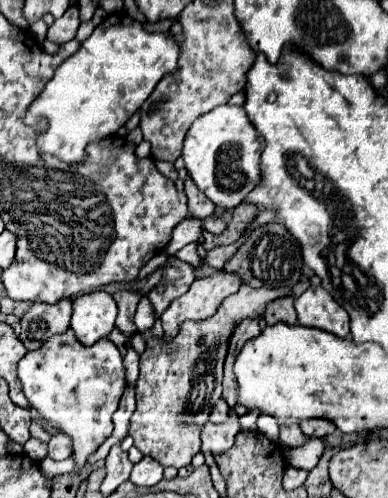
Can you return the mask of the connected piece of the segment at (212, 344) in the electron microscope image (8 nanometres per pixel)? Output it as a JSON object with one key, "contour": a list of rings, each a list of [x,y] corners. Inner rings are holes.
{"contour":[[[242,284],[240,290],[232,296],[228,296],[216,310],[214,316],[208,320],[186,320],[178,334],[166,342],[164,338],[158,336],[148,336],[146,338],[146,350],[140,356],[140,376],[136,382],[136,412],[130,420],[130,430],[128,434],[134,438],[134,446],[140,448],[144,456],[152,456],[158,460],[162,466],[174,466],[182,468],[188,466],[194,454],[200,452],[200,432],[204,424],[210,418],[212,408],[222,396],[222,366],[224,366],[224,356],[228,348],[228,332],[232,332],[232,324],[240,320],[240,316],[252,316],[252,312],[264,312],[264,304],[268,300],[274,300],[276,296],[292,294],[290,288],[250,288],[248,284]]]}

